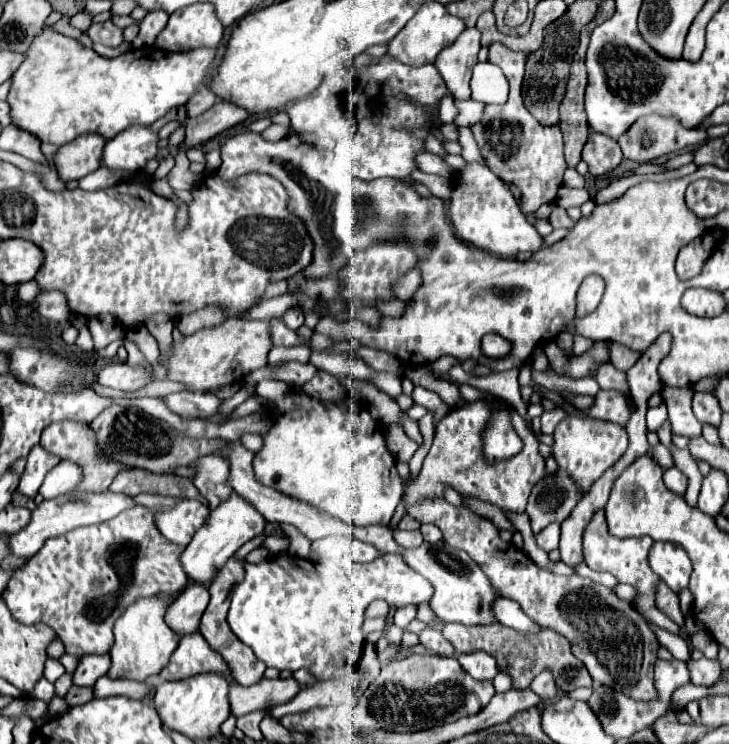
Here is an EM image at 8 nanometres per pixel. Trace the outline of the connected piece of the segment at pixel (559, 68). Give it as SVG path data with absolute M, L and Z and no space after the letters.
M591 3L589 7L569 7L561 19L555 19L553 23L549 23L549 27L545 27L543 45L537 51L527 55L527 69L523 79L523 101L527 111L543 125L555 125L559 121L559 103L565 95L569 65L579 47L579 31L585 23L593 19L595 11L597 11L595 3Z

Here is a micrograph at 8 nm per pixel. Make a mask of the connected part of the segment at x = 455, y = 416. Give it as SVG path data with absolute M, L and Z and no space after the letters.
M477 401L467 403L463 407L453 407L449 415L445 415L439 421L433 445L423 461L421 471L417 475L409 475L403 479L405 509L413 507L413 503L423 503L425 499L441 499L445 489L453 487L459 495L475 497L479 501L497 505L499 509L509 509L517 513L525 511L531 487L541 479L541 473L545 473L545 463L537 449L537 439L529 423L515 411L513 425L517 435L523 439L521 453L517 453L515 459L507 459L497 465L487 465L481 457L481 431L489 419L489 413L489 405Z

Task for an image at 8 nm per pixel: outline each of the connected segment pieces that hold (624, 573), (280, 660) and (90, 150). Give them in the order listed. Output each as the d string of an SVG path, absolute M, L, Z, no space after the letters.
M597 511L591 519L591 523L587 525L585 533L583 533L583 551L585 551L585 563L593 569L593 571L607 571L611 575L615 575L619 579L619 583L629 583L639 591L639 597L635 601L635 607L645 615L645 619L649 623L655 623L657 627L663 627L671 633L677 633L679 627L675 623L671 623L669 617L665 617L657 607L655 607L655 583L659 581L659 577L651 571L649 563L647 563L647 553L649 547L653 545L651 537L633 537L633 539L619 539L613 537L607 531L605 525L605 515L603 511Z
M351 534L334 544L329 538L332 546L329 558L316 562L310 558L291 557L287 553L281 553L277 557L269 557L265 563L245 563L245 579L235 587L231 595L227 617L227 623L235 637L241 643L249 645L255 657L261 659L267 667L275 667L279 671L309 669L317 679L331 679L341 675L345 667L357 667L363 647L361 627L365 609L373 599L385 599L389 605L403 607L409 603L427 603L433 595L433 587L425 583L425 579L417 575L409 565L405 565L399 555L379 553L379 557L373 559L373 555L369 555L369 547L361 547L361 543L363 542Z
M85 133L73 139L71 143L63 145L53 157L59 177L63 181L75 181L95 171L101 165L99 161L101 161L105 143L107 139L103 139L101 135Z

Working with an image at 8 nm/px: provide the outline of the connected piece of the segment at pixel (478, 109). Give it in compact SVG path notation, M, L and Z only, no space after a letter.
M473 99L455 100L454 103L459 109L459 115L455 118L454 123L462 127L479 122L486 106L485 103Z

